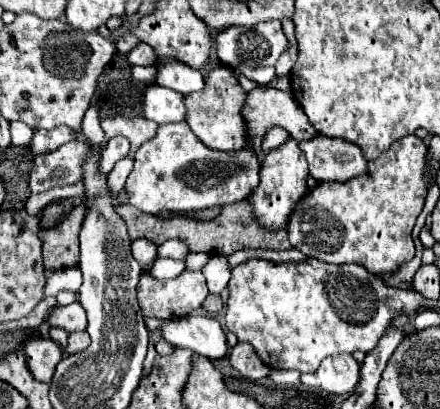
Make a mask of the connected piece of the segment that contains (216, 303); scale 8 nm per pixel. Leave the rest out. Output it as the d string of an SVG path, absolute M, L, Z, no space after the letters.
M208 295L206 299L204 299L204 303L202 303L202 307L208 311L208 313L212 313L212 315L216 315L216 313L220 313L222 311L222 307L224 307L224 303L222 303L222 299L220 299L220 295Z

